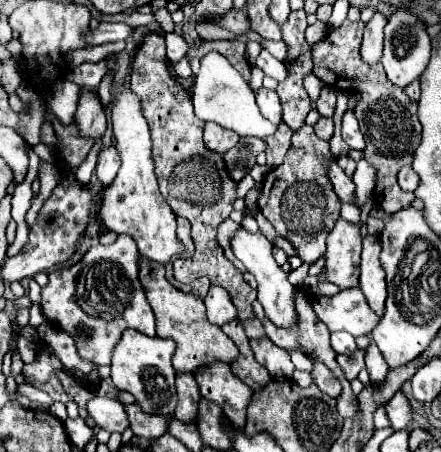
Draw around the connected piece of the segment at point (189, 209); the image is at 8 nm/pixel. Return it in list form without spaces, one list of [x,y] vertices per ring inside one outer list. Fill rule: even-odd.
[[[148,33],[133,56],[130,88],[140,93],[142,105],[146,105],[146,121],[154,137],[152,157],[156,165],[160,193],[172,207],[174,215],[190,221],[192,241],[196,247],[192,257],[174,261],[174,277],[180,283],[192,283],[194,279],[208,277],[214,285],[222,285],[230,293],[232,303],[238,309],[238,319],[242,321],[246,335],[250,339],[260,339],[264,337],[264,327],[252,311],[256,291],[242,279],[242,273],[224,257],[224,251],[216,239],[218,225],[228,219],[232,203],[238,199],[238,183],[224,167],[224,157],[220,153],[210,151],[202,141],[204,121],[194,115],[190,95],[176,81],[172,71],[168,71],[168,67],[170,65],[164,51],[164,37],[160,33]]]

